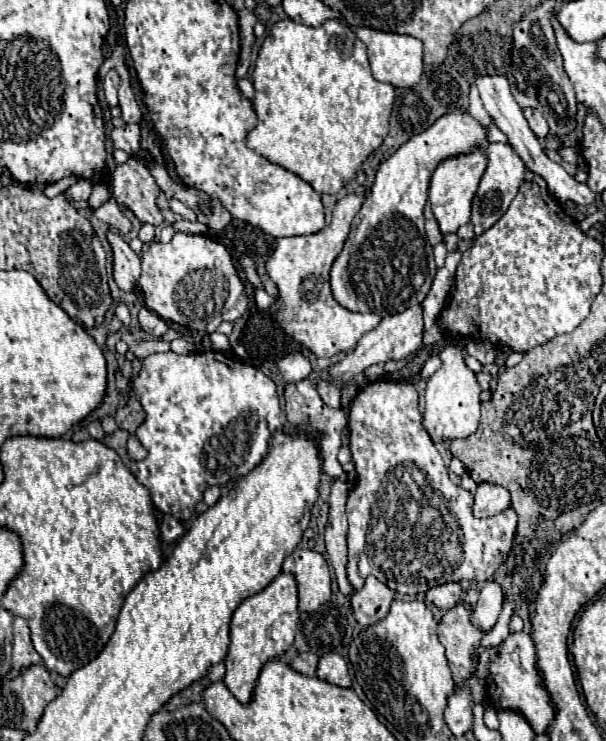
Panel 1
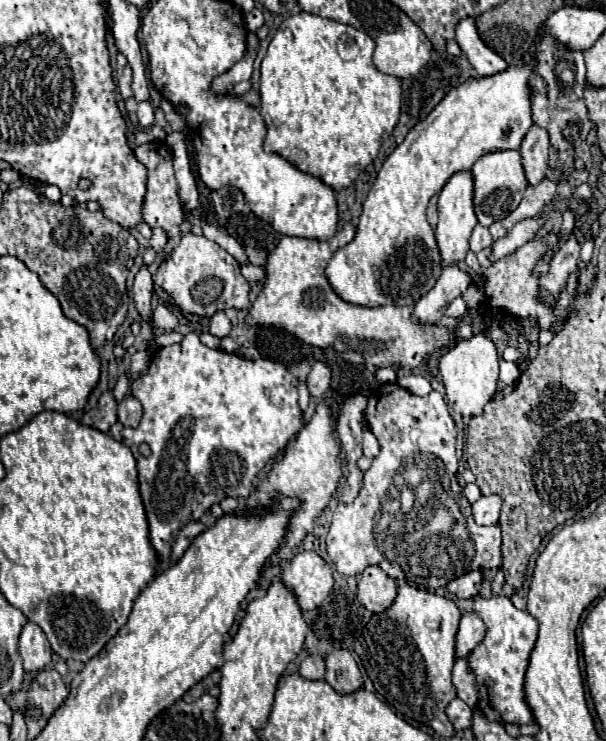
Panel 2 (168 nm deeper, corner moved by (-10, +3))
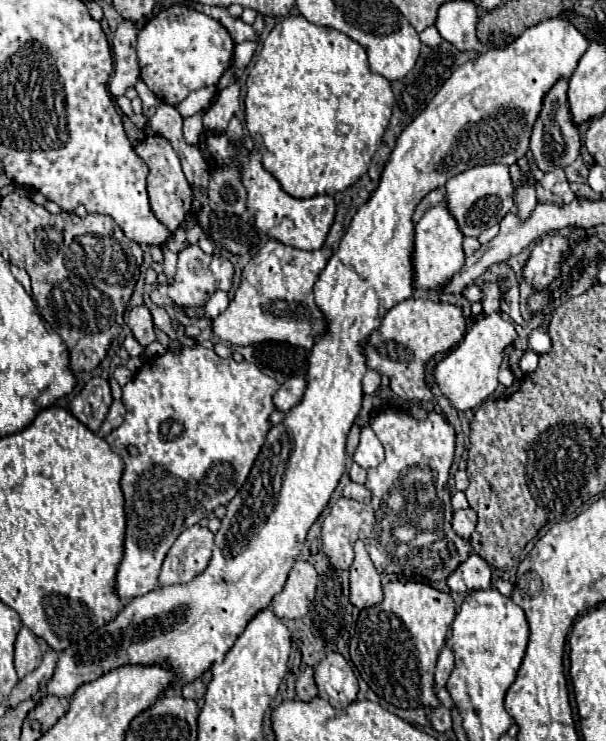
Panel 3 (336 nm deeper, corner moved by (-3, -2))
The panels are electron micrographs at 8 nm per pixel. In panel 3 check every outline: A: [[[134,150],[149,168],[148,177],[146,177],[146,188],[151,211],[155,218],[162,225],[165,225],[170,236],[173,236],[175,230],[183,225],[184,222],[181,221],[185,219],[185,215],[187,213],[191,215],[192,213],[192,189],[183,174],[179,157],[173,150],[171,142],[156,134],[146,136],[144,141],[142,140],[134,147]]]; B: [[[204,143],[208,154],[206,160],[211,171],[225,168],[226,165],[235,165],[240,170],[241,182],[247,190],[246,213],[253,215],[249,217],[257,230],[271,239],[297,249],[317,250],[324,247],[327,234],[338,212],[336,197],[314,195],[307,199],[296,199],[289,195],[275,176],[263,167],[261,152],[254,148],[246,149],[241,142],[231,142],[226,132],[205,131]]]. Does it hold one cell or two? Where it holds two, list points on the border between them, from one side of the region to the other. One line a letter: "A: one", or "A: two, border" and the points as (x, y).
A: one
B: one

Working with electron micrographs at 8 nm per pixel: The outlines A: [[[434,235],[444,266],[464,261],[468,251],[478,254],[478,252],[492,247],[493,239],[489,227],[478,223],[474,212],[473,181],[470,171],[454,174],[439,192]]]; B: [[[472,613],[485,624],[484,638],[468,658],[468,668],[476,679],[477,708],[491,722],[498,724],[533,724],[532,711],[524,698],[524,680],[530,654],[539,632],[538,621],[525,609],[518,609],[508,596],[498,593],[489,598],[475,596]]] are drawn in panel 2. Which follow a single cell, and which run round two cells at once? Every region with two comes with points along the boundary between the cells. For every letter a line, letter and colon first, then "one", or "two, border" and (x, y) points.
A: two, border (479, 223), (469, 235), (468, 244), (470, 250)
B: one

